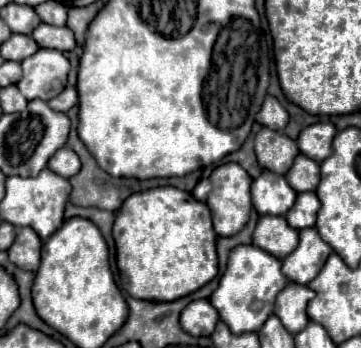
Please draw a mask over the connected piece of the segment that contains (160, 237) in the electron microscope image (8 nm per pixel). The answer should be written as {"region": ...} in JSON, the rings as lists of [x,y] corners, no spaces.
{"region":[[[159,186],[131,194],[115,214],[113,238],[117,250],[115,256],[117,256],[119,278],[123,288],[133,298],[151,300],[151,302],[171,302],[199,290],[217,276],[217,252],[215,252],[217,234],[211,224],[211,212],[207,204],[195,200],[185,190],[173,186]]]}

